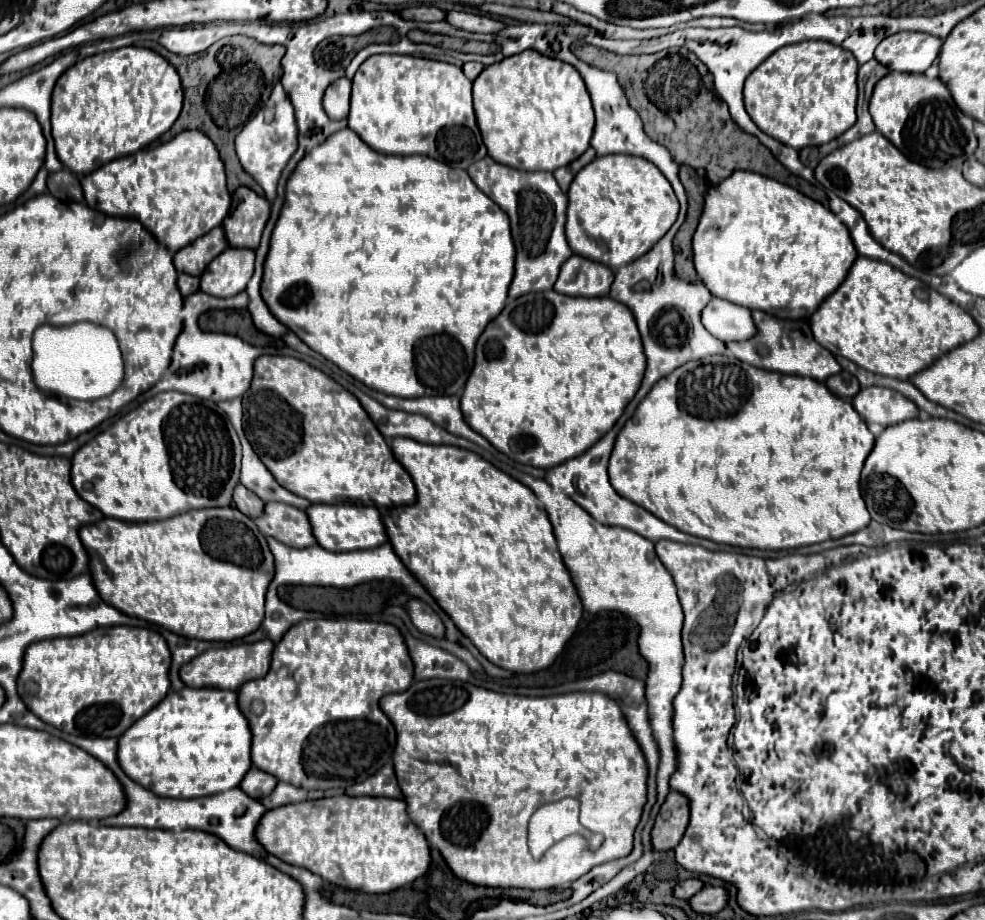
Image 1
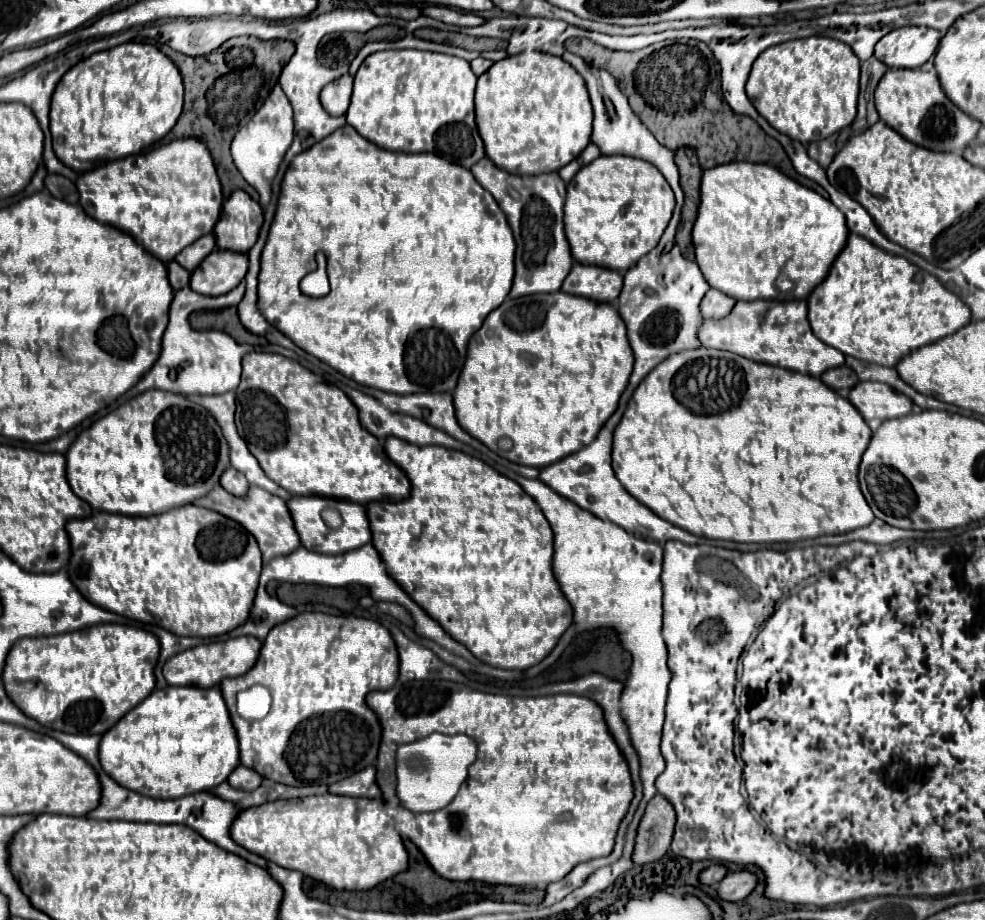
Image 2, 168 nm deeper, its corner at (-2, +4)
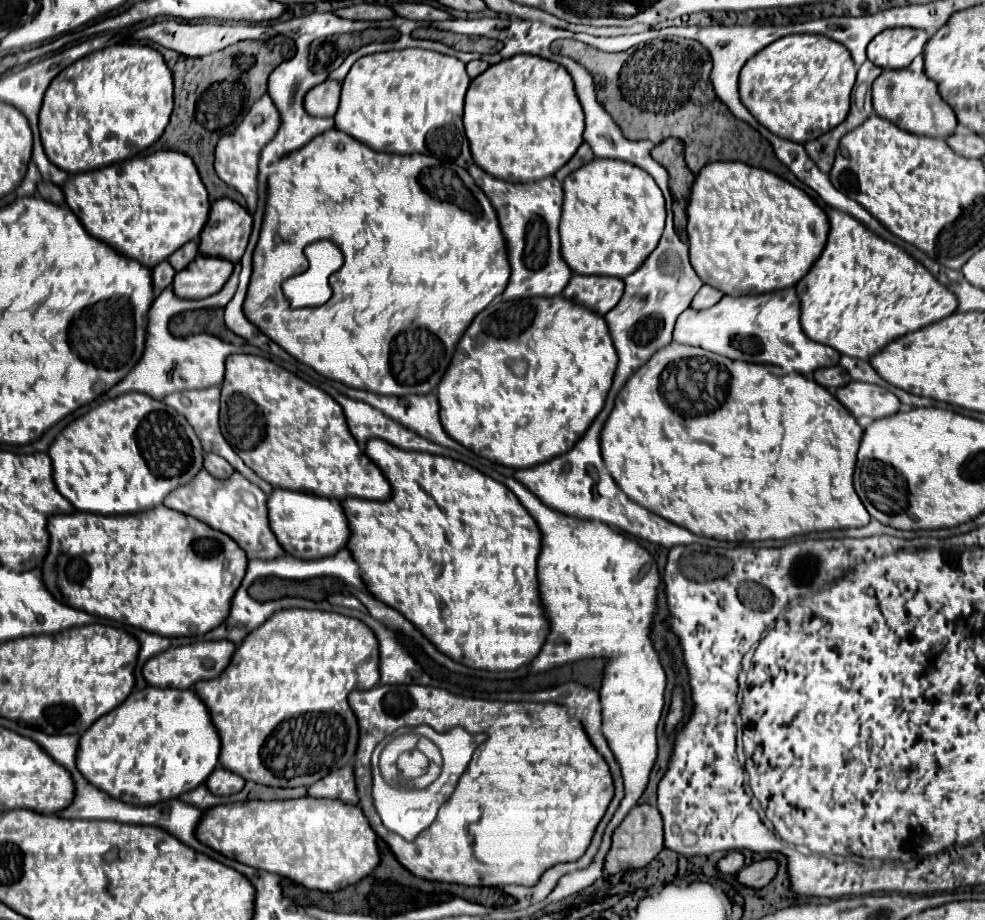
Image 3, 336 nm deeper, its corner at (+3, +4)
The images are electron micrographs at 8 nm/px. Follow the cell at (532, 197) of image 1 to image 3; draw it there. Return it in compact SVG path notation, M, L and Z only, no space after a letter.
M472 164L468 168L474 182L484 190L488 200L492 202L500 230L508 248L508 262L512 268L508 286L502 294L502 300L516 298L534 298L534 296L558 296L566 288L572 270L564 264L560 254L560 206L562 206L562 184L554 178L542 178L538 182L512 184L498 178L492 178L482 168Z

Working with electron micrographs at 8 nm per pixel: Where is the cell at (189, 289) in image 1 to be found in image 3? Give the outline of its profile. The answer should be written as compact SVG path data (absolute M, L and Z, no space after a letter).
M162 262L158 266L152 268L152 286L156 292L162 292L166 288L172 286L172 280L174 280L174 268L168 264L168 262Z

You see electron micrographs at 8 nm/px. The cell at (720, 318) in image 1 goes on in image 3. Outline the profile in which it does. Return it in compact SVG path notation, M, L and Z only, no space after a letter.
M702 286L702 288L696 292L696 296L694 296L694 300L692 300L690 306L692 306L694 310L712 308L714 304L720 302L722 296L724 296L724 294L722 294L720 290L716 290L716 288L712 288L712 286Z

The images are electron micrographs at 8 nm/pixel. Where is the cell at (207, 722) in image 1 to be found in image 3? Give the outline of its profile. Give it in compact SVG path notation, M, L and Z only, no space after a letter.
M146 686L144 690L134 690L118 708L98 718L80 738L76 764L82 776L106 792L114 800L126 804L156 804L162 800L178 798L180 794L200 786L218 766L220 738L210 720L208 708L194 694L194 690L176 690L176 688L154 688Z

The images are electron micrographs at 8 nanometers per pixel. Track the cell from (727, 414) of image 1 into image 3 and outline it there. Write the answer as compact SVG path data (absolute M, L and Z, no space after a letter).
M670 342L666 348L658 350L642 368L638 368L638 372L634 372L634 376L630 376L624 388L618 392L614 410L610 412L602 428L600 448L602 448L604 464L610 470L612 478L616 480L618 488L630 500L638 502L640 506L654 512L656 516L662 516L698 536L726 540L726 542L758 542L770 538L786 540L790 536L798 536L806 532L866 526L870 522L870 514L860 502L853 484L854 464L856 464L856 452L860 440L862 440L862 428L856 424L854 416L850 416L850 412L846 412L846 408L842 408L842 404L838 404L838 400L834 400L834 396L814 380L808 380L798 372L786 372L778 366L738 362L708 352L704 348Z

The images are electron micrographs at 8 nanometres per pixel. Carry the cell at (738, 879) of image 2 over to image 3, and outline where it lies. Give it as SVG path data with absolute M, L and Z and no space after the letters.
M764 858L764 860L752 862L750 866L744 866L738 872L738 880L752 888L764 888L776 876L776 872L778 872L778 860Z

